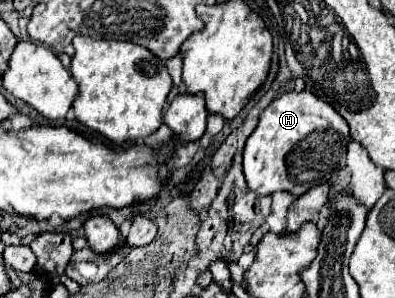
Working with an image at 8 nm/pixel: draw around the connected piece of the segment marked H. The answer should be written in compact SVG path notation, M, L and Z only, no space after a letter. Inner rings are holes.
M283 92L259 116L259 124L245 142L243 174L249 190L267 196L287 190L295 196L305 194L313 186L325 184L333 172L345 166L349 144L347 122L313 92Z

